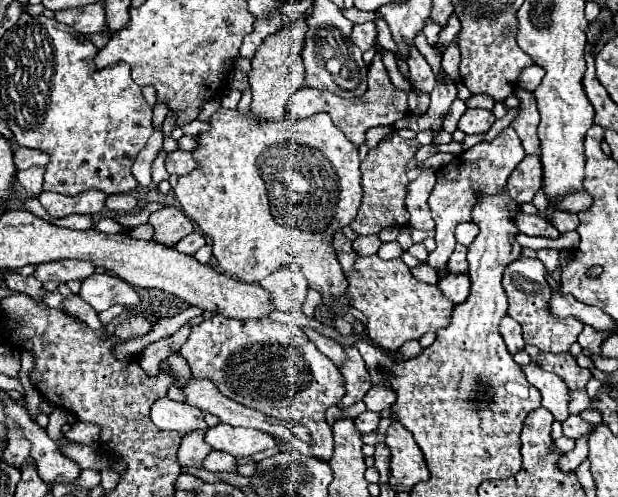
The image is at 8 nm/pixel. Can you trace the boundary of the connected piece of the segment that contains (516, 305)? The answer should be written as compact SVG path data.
M526 256L508 264L502 278L502 286L506 292L509 305L507 314L522 326L523 338L528 344L534 344L542 352L554 352L554 354L568 352L570 344L576 342L584 324L578 322L578 320L572 320L572 318L568 318L566 322L558 322L556 318L552 318L548 314L546 304L552 296L552 290L550 290L546 278L544 278L544 272L546 272L546 268L540 260L532 260L532 258L526 258Z

